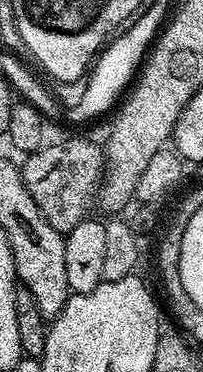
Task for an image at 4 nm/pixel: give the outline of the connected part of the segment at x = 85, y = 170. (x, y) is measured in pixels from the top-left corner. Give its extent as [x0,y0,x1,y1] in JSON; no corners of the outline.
[20,138,105,234]

